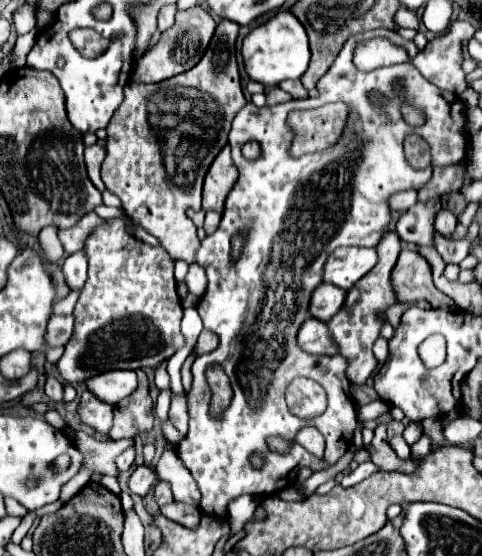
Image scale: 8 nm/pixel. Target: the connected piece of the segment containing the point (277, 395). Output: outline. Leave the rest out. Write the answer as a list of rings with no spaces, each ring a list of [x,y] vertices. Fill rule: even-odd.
[[[390,29],[352,35],[344,43],[334,65],[318,81],[318,99],[292,99],[272,107],[246,103],[232,121],[228,141],[240,177],[226,197],[220,227],[212,235],[206,235],[196,251],[196,263],[204,267],[208,275],[208,289],[196,309],[204,321],[204,329],[216,333],[220,343],[212,353],[198,357],[192,365],[194,383],[188,393],[190,431],[176,451],[198,483],[202,493],[200,511],[204,515],[226,519],[226,505],[230,499],[244,493],[270,495],[282,491],[296,481],[302,467],[320,471],[326,465],[334,465],[348,451],[356,429],[356,407],[346,377],[348,361],[344,361],[342,355],[322,357],[306,353],[296,341],[298,327],[308,317],[312,291],[322,283],[324,261],[338,247],[376,247],[390,225],[392,215],[388,199],[394,193],[420,189],[430,179],[436,165],[446,167],[466,159],[466,129],[454,125],[452,105],[444,99],[444,91],[432,85],[412,63],[380,67],[370,73],[362,73],[354,67],[352,45],[378,35],[402,45],[410,57],[416,57],[420,51],[414,41],[408,41]],[[396,77],[404,79],[408,101],[426,113],[426,125],[416,129],[404,123],[398,109],[398,97],[392,89]],[[370,93],[380,93],[382,101],[372,103]],[[336,101],[350,105],[350,115],[338,141],[324,151],[292,157],[288,113],[306,105]],[[412,133],[420,135],[430,145],[432,165],[426,169],[414,169],[404,157],[404,139]],[[248,141],[256,141],[262,147],[262,155],[254,161],[248,161],[242,155],[242,145]],[[238,231],[248,231],[248,239],[242,257],[232,263],[230,237]],[[210,365],[220,365],[226,371],[234,391],[228,409],[222,411],[220,417],[208,413],[210,385],[206,369]],[[296,377],[318,381],[328,395],[326,411],[308,423],[302,423],[302,419],[292,415],[286,407],[286,387]],[[304,425],[312,425],[324,435],[326,451],[322,459],[294,441]],[[268,437],[292,441],[288,455],[274,455],[268,447]],[[254,451],[260,451],[266,457],[266,465],[260,471],[250,467],[250,455]]]

